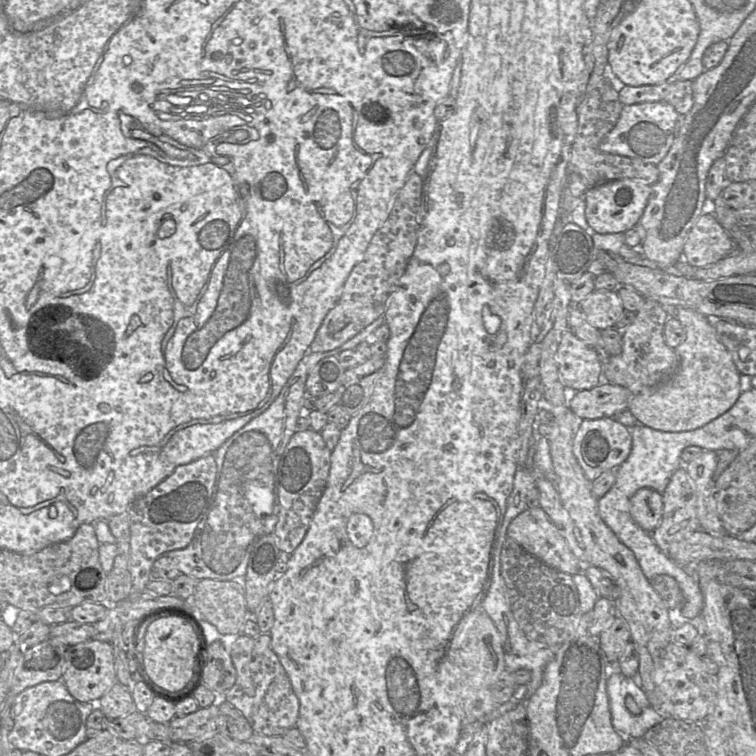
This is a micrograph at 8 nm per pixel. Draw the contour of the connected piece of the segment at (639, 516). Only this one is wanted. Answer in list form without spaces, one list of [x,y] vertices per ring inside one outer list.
[[[650,488],[639,489],[630,499],[630,514],[643,530],[652,533],[662,519],[662,494]]]

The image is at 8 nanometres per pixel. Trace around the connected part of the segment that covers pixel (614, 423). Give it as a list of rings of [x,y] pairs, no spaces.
[[[615,418],[580,420],[573,437],[573,454],[590,481],[607,470],[616,470],[628,458],[631,449],[630,429]]]

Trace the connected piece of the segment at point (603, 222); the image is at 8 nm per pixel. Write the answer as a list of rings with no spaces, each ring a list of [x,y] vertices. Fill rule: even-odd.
[[[618,179],[589,187],[584,193],[585,216],[590,227],[600,234],[625,233],[639,224],[640,218],[651,194],[651,186],[635,179]]]

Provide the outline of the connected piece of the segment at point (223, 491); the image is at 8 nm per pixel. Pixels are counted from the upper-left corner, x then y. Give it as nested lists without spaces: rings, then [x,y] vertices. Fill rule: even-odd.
[[[379,316],[338,348],[326,352],[308,352],[274,402],[216,450],[216,482],[209,507],[198,523],[190,543],[183,549],[168,551],[162,555],[175,561],[180,574],[191,576],[196,581],[243,578],[251,552],[251,542],[261,533],[264,521],[273,511],[273,489],[277,486],[278,465],[288,442],[296,432],[297,420],[304,412],[303,395],[311,369],[323,358],[337,356],[362,341],[372,340],[371,334],[384,323],[385,316]]]

